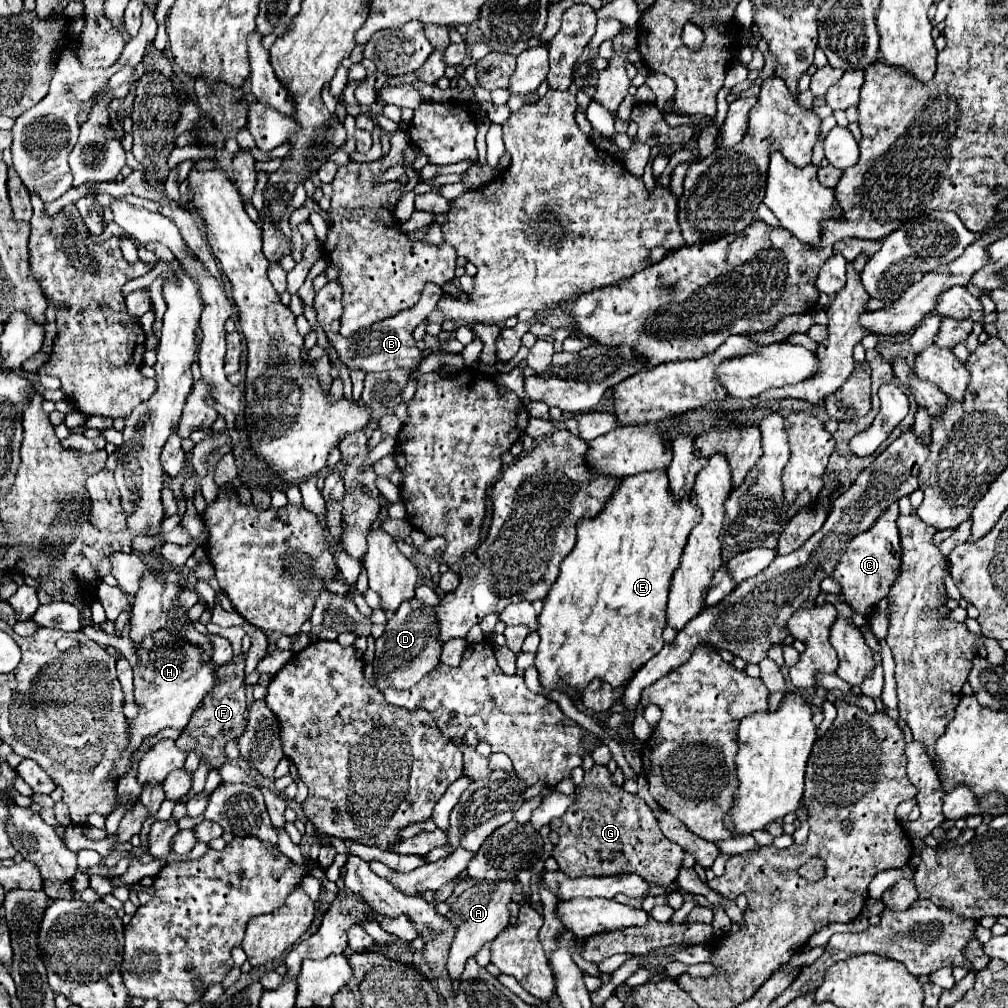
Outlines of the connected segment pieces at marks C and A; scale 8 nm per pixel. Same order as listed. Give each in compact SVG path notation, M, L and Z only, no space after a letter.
M891 504L881 512L881 516L875 520L875 524L855 536L855 540L847 546L845 556L841 556L841 564L837 564L837 572L833 572L833 578L841 582L841 596L845 602L849 602L857 612L867 616L871 608L887 596L889 584L893 584L897 576L897 564L901 562L901 542L899 542L899 530L897 520L899 506Z
M499 880L497 888L492 888L488 884L475 884L473 888L465 890L459 900L451 906L451 910L447 912L447 918L453 922L453 926L457 928L457 934L455 934L455 940L451 944L451 952L449 952L449 960L447 960L447 968L449 968L449 974L451 974L451 980L457 984L457 980L461 978L461 972L463 972L463 966L465 966L465 960L475 956L477 950L497 938L505 926L509 924L509 902L511 902L511 896L515 892L515 886L517 886L517 880Z

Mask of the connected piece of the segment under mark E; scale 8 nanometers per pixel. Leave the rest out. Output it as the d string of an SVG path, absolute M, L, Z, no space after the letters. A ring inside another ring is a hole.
M651 470L625 476L595 518L581 518L577 522L577 544L561 562L559 578L551 586L537 618L541 642L535 668L547 690L555 690L559 678L567 682L573 692L581 692L593 678L601 678L611 686L627 684L633 672L661 650L661 632L667 626L665 604L669 576L677 570L689 528L693 528L701 516L693 498L693 492L687 492L679 500L669 490L667 472Z

